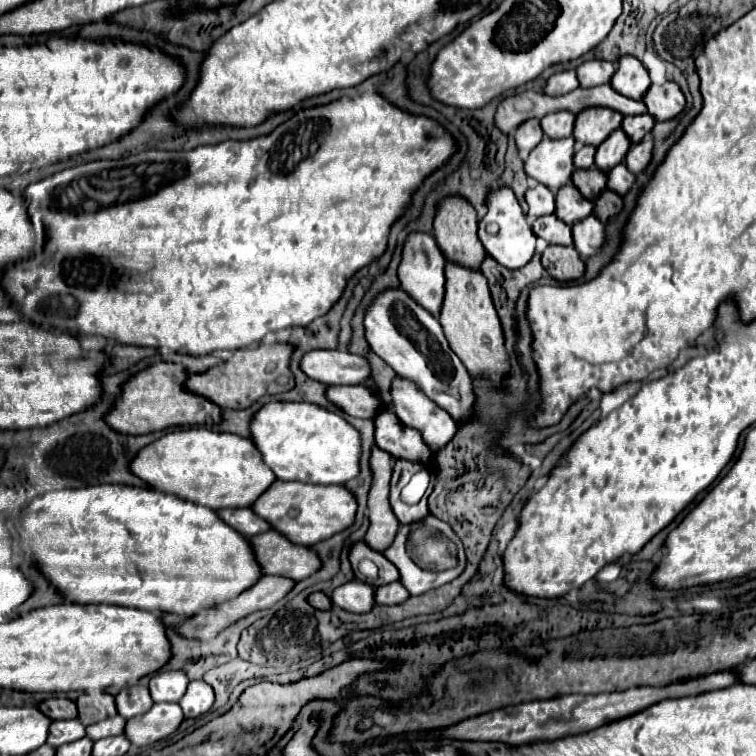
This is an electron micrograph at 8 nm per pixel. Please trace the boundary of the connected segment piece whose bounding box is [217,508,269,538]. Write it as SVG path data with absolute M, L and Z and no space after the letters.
M237 508L237 510L219 510L217 516L231 526L233 530L237 530L239 534L243 534L245 538L251 538L255 534L261 534L263 530L269 530L267 522L263 522L261 518L255 518L255 514L251 514L251 508Z

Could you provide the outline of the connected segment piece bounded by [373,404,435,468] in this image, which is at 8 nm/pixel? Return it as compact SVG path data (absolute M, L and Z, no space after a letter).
M383 404L375 416L375 444L389 452L393 458L407 458L413 462L431 462L435 468L435 454L423 440L417 430L403 426L399 418Z

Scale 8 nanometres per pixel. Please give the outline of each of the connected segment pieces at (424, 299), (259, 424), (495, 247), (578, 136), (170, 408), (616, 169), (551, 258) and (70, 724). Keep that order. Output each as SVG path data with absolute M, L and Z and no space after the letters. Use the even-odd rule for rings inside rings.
M411 232L405 238L403 244L403 252L401 252L401 264L397 270L401 288L407 290L407 294L411 294L411 298L415 298L425 310L431 310L435 316L441 310L443 304L443 292L445 292L445 276L443 276L443 268L445 268L445 256L441 254L435 238L431 234L425 232Z
M271 400L253 414L249 422L251 442L261 452L261 460L265 466L271 468L277 480L299 480L309 484L343 484L359 474L359 456L361 456L361 442L359 432L347 424L341 416L319 408L309 402L279 402Z
M503 186L503 188L491 190L487 194L487 214L479 222L479 240L485 246L487 254L493 256L505 268L517 270L517 268L523 268L531 260L531 256L535 252L537 238L535 238L531 226L527 224L525 214L523 214L523 210L521 210L521 206L519 206L519 202L517 202L517 198L515 198L515 194L513 194L511 188ZM489 222L495 222L499 226L497 234L485 232L485 224L489 224Z
M591 106L581 110L577 114L575 130L573 130L577 148L587 144L599 146L611 134L611 130L617 130L621 126L621 120L623 120L623 114L605 106Z
M159 362L147 366L121 386L121 394L113 410L109 410L103 418L105 424L119 434L147 434L167 426L185 424L217 424L221 420L221 408L201 396L189 394L183 386L185 378L185 370L177 364Z
M617 164L607 172L607 188L617 192L619 196L623 196L633 186L633 182L635 182L635 176L623 164Z
M547 246L541 254L543 268L557 280L575 280L585 272L585 264L577 250L567 246Z
M73 718L73 720L59 720L59 722L51 722L51 726L49 726L47 744L59 748L59 746L75 742L75 740L79 740L83 736L85 736L85 726L77 718Z

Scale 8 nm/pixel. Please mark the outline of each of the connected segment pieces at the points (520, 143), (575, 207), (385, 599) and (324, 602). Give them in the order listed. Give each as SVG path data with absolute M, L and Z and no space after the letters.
M529 118L527 122L521 122L519 128L515 130L515 142L519 148L519 156L527 158L527 154L541 142L541 138L543 138L543 130L537 118Z
M567 182L555 196L555 216L561 218L563 222L567 222L569 226L579 222L581 218L591 216L593 212L593 204L583 198L583 194L579 194L579 190L575 190L573 182Z
M391 582L391 584L375 588L375 602L377 604L391 606L391 604L405 602L407 598L409 598L409 594L407 594L407 590L405 590L405 586L401 582Z
M313 592L307 596L307 602L317 608L317 610L329 610L331 608L331 598L325 596L323 592Z

